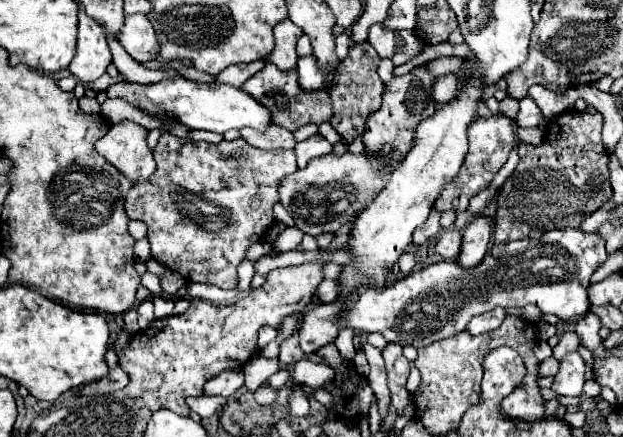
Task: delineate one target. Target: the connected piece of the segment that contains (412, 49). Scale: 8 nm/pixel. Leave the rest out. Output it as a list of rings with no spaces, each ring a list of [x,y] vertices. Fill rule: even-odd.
[[[408,29],[408,31],[396,31],[396,35],[402,37],[404,47],[398,53],[394,53],[394,57],[392,57],[394,65],[402,65],[402,63],[414,59],[416,55],[420,55],[422,45],[420,45],[420,39],[416,37],[416,33],[412,29]]]

